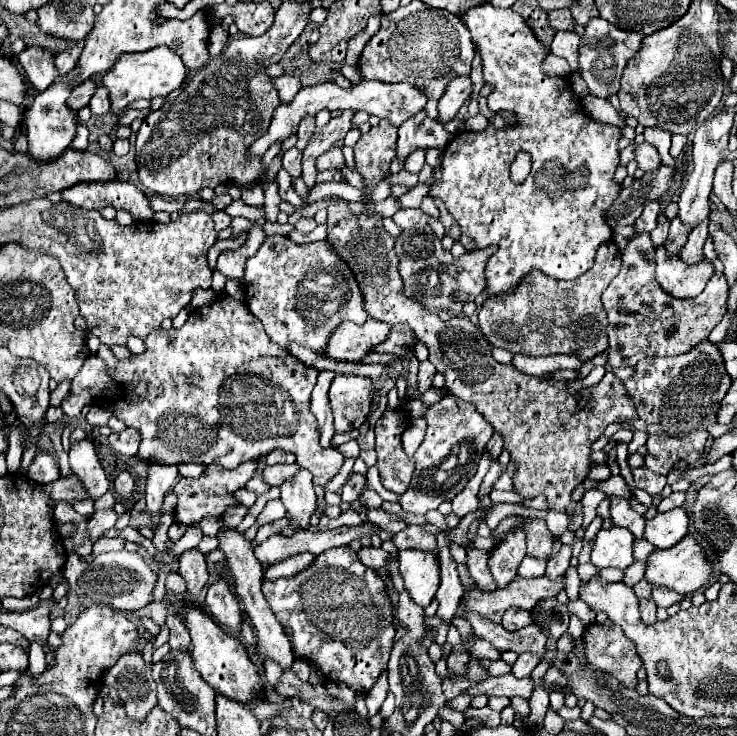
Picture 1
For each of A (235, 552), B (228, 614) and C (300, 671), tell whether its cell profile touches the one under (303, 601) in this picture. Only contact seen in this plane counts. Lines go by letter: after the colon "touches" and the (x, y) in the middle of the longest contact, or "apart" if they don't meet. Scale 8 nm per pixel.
A: touches (270, 608)
B: apart
C: touches (305, 660)

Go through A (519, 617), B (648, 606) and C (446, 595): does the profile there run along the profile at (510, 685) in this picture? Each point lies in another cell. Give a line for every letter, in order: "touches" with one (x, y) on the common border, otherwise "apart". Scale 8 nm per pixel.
A: apart
B: apart
C: apart

